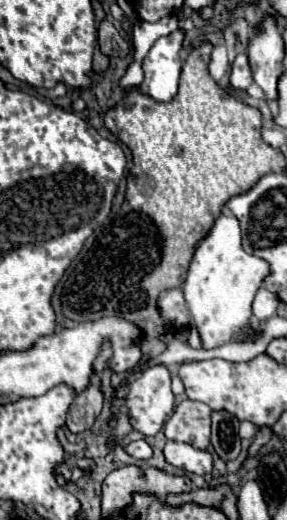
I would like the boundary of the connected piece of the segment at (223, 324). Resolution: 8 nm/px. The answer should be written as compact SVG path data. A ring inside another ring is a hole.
M219 215L207 235L197 243L187 279L183 285L185 301L193 323L201 333L205 349L229 343L251 319L251 303L263 285L269 265L265 259L245 253L241 245L241 227L233 215Z

